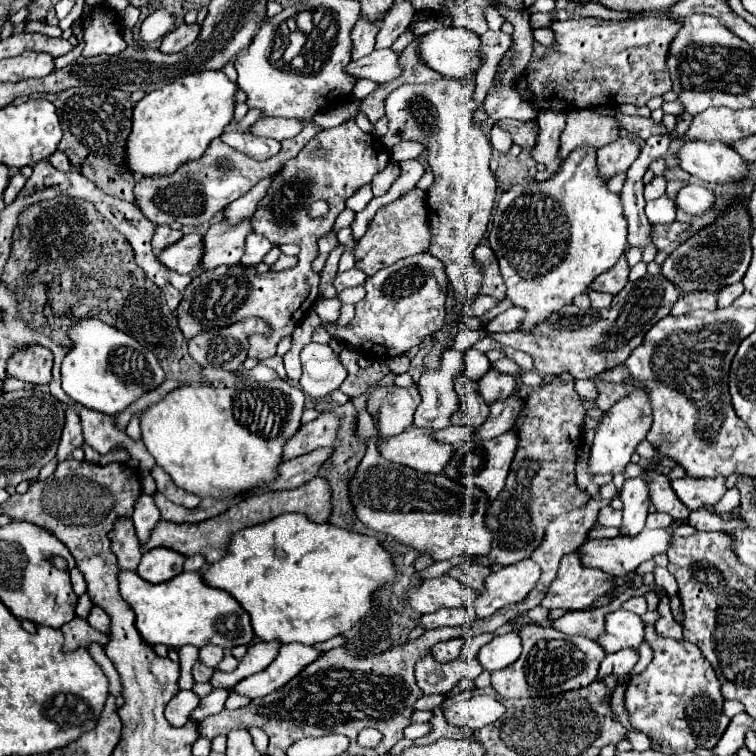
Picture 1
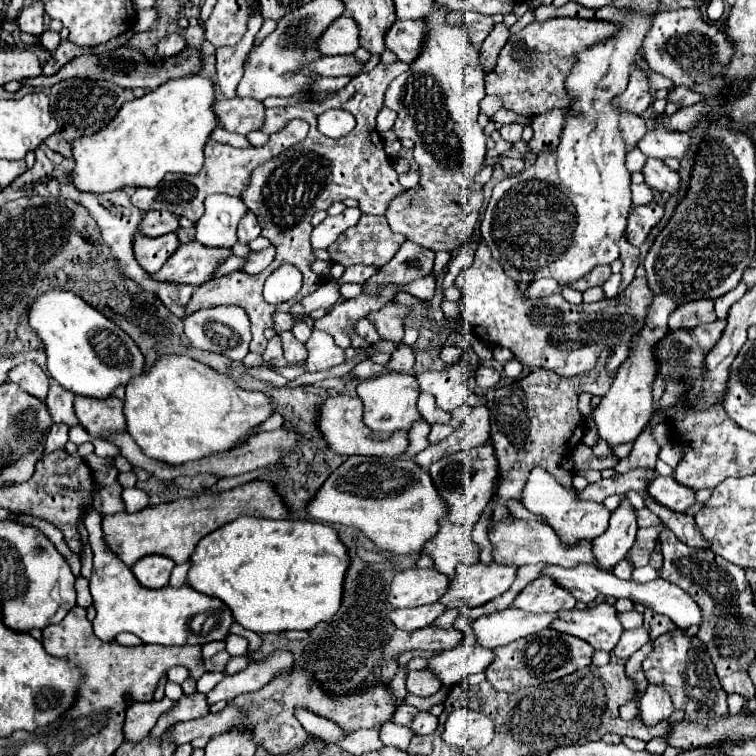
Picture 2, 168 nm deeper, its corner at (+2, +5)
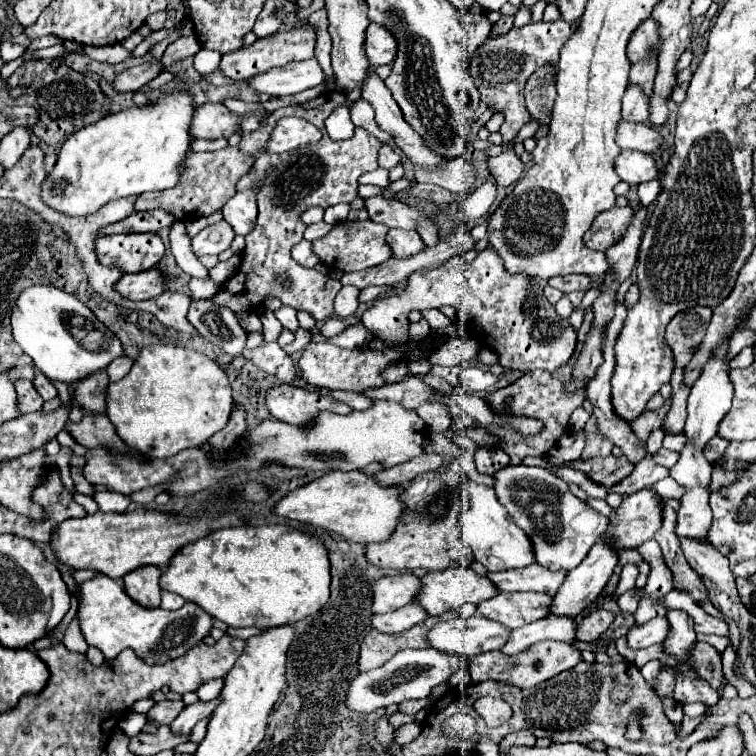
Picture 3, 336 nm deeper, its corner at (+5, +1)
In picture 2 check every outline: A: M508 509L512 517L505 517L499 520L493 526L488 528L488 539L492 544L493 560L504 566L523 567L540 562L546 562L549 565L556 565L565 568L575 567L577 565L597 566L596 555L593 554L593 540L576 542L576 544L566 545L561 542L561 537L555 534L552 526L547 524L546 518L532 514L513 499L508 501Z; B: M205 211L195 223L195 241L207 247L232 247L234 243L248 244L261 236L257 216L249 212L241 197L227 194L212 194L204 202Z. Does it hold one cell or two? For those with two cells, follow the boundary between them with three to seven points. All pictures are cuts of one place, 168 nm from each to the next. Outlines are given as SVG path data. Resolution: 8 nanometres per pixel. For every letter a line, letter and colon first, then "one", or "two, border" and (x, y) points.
A: two, border (512, 517), (534, 519), (546, 524)
B: two, border (249, 212), (239, 221), (236, 227), (237, 241)

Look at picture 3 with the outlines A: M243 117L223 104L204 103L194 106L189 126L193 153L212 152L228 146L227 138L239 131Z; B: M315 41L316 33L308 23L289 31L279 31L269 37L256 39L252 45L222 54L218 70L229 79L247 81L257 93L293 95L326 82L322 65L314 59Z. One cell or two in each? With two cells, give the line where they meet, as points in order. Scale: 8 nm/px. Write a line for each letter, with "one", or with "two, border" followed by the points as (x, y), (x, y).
A: two, border (192, 140), (194, 138), (212, 139), (219, 137), (223, 137), (226, 140)
B: two, border (313, 58), (304, 58), (280, 66), (273, 66), (246, 80)

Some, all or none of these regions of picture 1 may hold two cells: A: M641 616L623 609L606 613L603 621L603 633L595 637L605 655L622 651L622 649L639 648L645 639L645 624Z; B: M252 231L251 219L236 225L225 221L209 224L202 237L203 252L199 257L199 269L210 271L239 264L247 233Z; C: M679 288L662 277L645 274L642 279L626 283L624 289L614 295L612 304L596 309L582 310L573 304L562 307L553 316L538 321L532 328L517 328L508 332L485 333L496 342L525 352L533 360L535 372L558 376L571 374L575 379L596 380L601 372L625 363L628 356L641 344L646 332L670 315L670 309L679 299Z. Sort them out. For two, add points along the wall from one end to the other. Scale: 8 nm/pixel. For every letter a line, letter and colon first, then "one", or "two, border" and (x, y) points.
A: one
B: one
C: one

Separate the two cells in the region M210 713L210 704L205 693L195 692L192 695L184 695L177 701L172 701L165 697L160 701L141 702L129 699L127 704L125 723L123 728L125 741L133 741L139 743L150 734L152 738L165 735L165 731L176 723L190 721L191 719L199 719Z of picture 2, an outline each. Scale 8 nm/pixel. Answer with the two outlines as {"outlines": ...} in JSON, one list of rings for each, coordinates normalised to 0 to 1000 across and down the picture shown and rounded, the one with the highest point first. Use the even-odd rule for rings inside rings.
{"outlines":[[[[258,915],[254,919],[243,919],[231,927],[228,938],[210,948],[197,971],[201,976],[216,974],[218,967],[233,956],[263,951],[275,943],[278,943],[278,931],[275,931],[274,918]]],[[[218,922],[212,927],[187,929],[171,925],[163,963],[165,980],[184,983],[197,972],[210,948],[228,938],[231,929]]]]}

